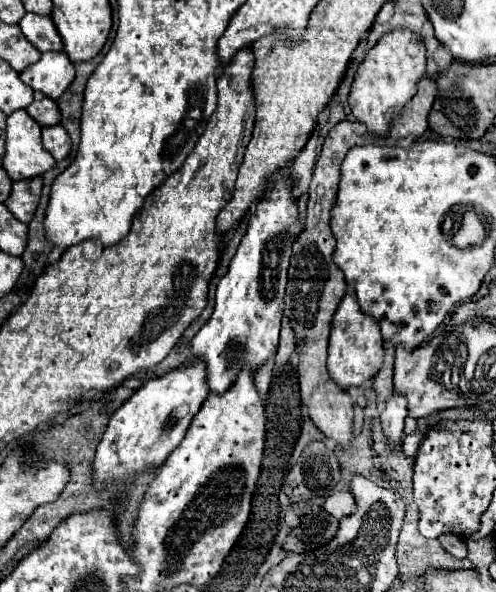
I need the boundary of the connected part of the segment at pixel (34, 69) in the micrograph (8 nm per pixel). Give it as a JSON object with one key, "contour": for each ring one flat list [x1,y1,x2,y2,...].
{"contour":[[44,52,36,64,28,66,20,74,20,78,32,90,40,90,42,94,56,100,72,84,74,64,66,56,66,52]]}

